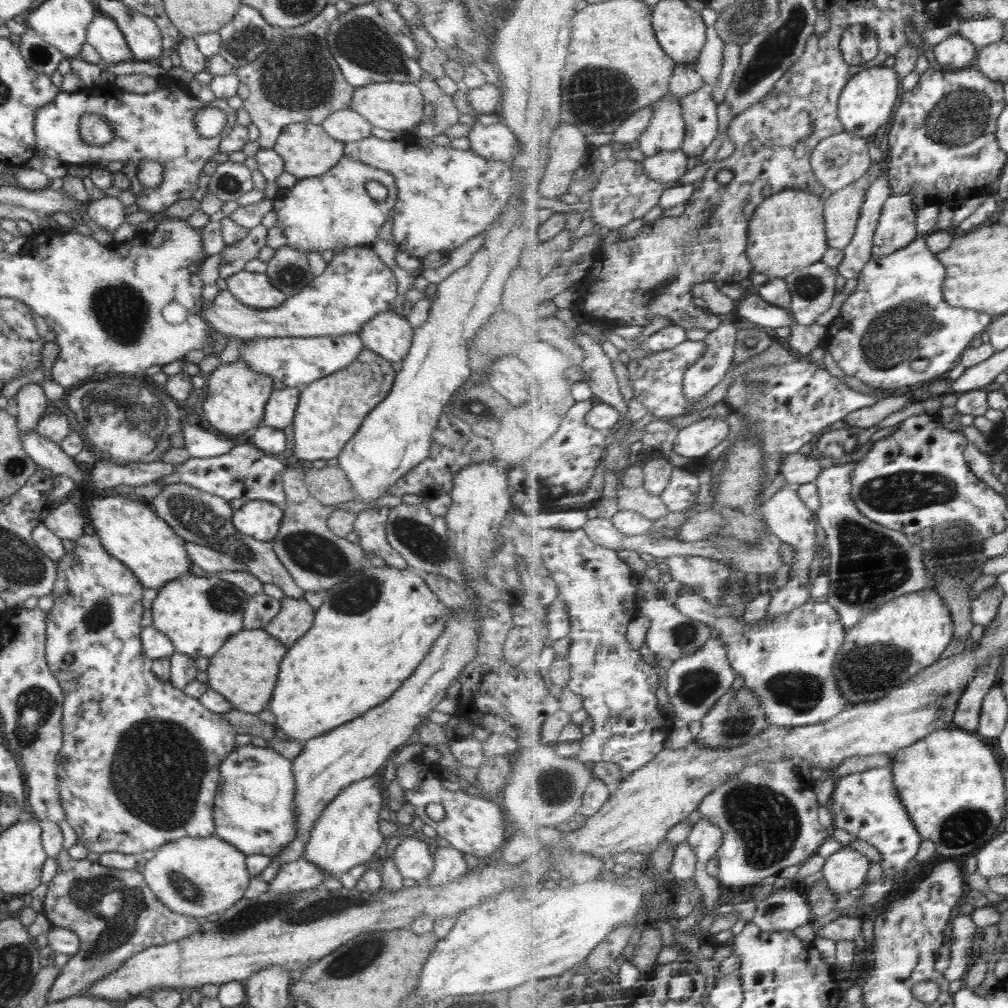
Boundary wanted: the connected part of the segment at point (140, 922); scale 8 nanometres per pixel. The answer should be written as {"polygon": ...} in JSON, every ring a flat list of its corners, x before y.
{"polygon":[[64,848,56,855,55,861,57,862,56,876,47,884,48,893,44,899,42,915,49,925,76,933,81,946,79,953,72,955,70,962,60,968,59,975,49,990,48,1003,58,1002,72,996,88,996,89,988,99,978,104,978,107,974,118,970,134,954,150,946,166,945,190,937,199,928,193,916,177,914,164,906,146,885,138,869,118,870,102,866,87,858,75,860]]}

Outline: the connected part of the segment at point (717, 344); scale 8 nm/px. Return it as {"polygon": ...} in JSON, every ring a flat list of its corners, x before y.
{"polygon":[[730,318,704,340,707,342,707,353,685,376,685,392,690,401,704,399,726,378,738,348,738,332,740,329,734,325,734,318]]}

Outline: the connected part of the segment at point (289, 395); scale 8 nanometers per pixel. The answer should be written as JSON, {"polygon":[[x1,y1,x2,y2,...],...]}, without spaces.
{"polygon":[[292,387,282,390,273,389,265,407,262,425,284,431,293,422,293,417,299,402,299,391]]}

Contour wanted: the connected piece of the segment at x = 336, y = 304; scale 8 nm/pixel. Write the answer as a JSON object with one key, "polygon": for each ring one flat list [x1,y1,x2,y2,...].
{"polygon":[[372,245,346,247,333,256,321,275,311,279,311,283,300,292,287,297,279,307,257,309,242,304,228,289,221,290,213,302,201,308,201,315,205,318,210,332,203,352,209,355,214,350,216,342,213,332,220,332,222,336,227,338,228,336,235,336,239,338,240,342,256,340,257,338,335,337,345,334,358,334,362,325,365,325,365,322,368,322,375,314,392,311,397,299,397,278,390,267,387,267,378,257]]}

